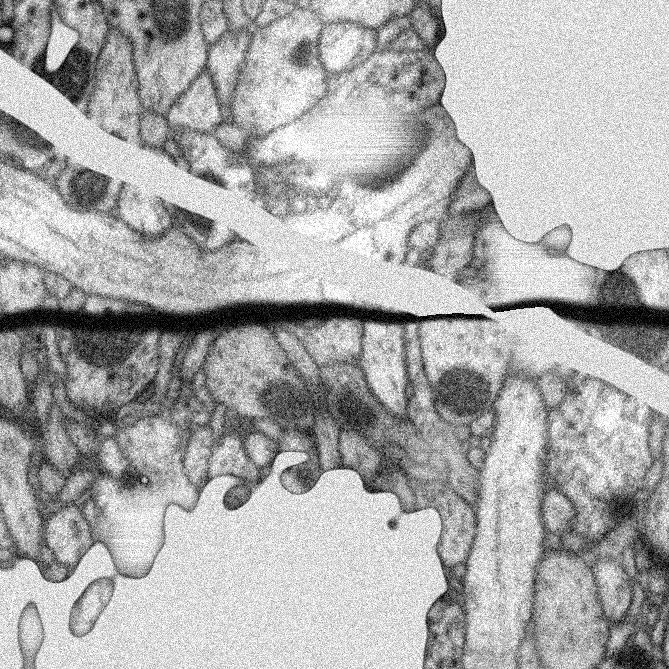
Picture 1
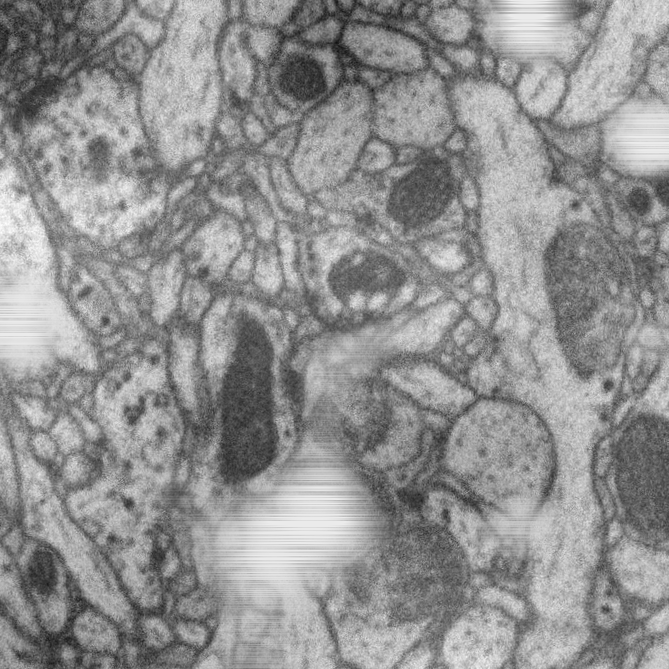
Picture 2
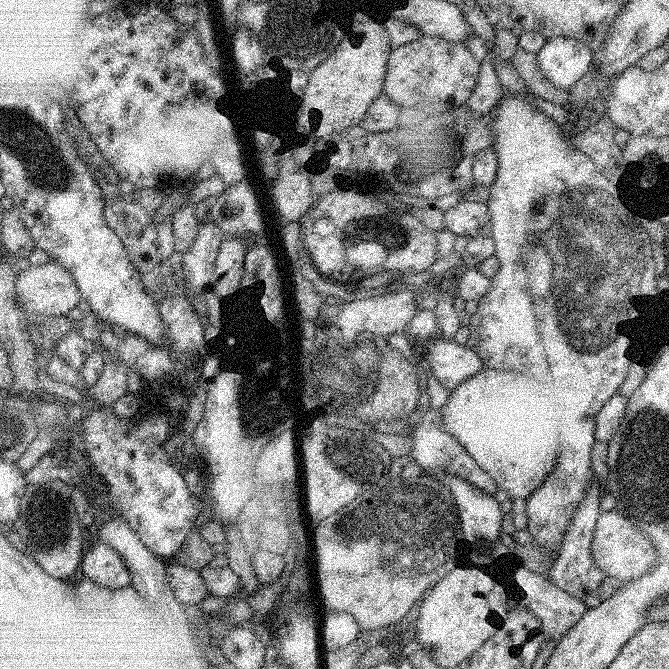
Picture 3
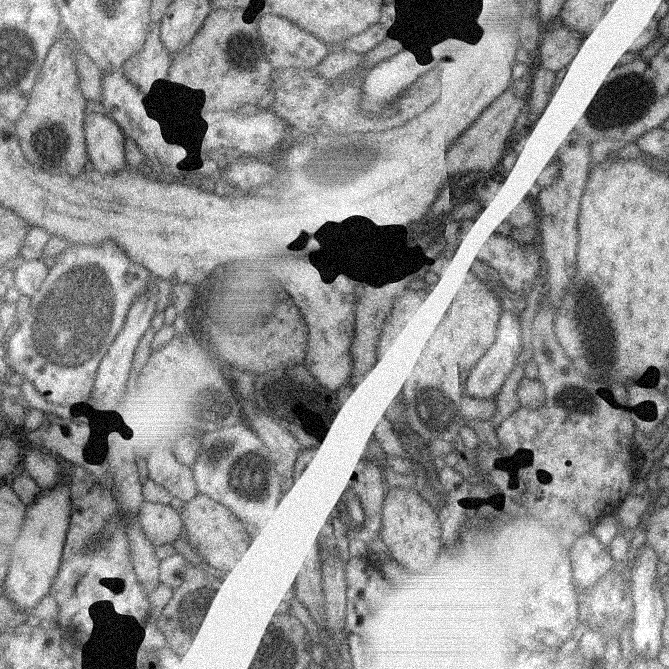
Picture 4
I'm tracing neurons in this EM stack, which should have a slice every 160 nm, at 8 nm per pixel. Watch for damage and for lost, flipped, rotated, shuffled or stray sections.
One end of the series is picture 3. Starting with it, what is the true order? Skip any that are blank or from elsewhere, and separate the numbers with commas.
3, 2, 1, 4

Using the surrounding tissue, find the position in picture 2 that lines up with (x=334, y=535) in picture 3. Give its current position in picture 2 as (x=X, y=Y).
(x=348, y=577)

